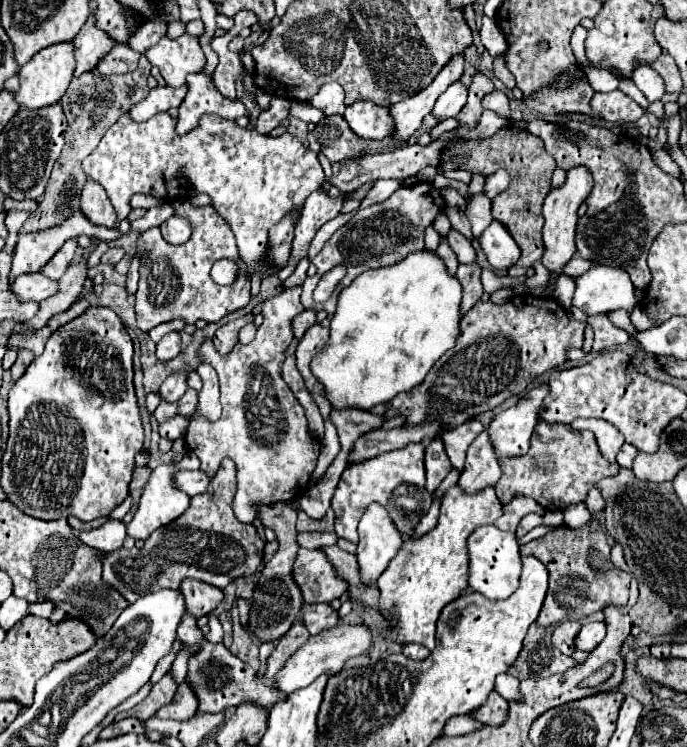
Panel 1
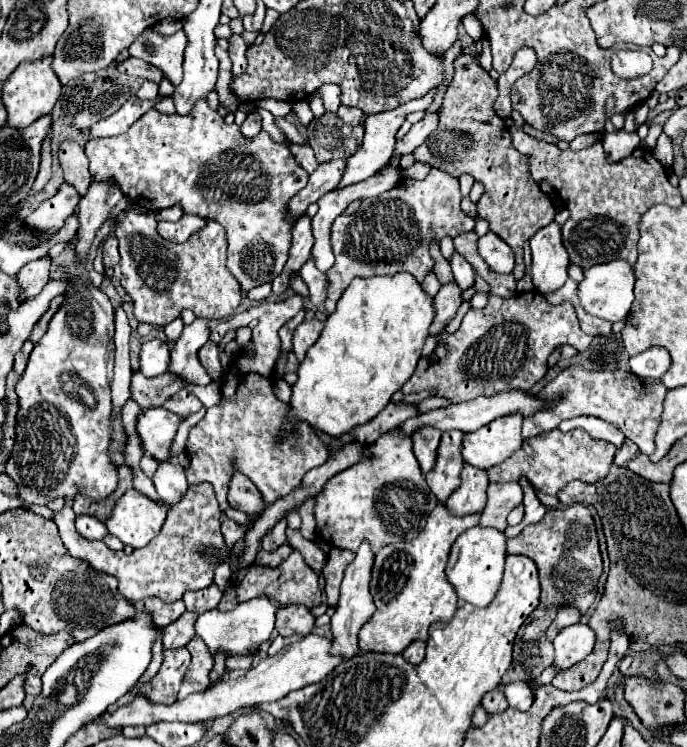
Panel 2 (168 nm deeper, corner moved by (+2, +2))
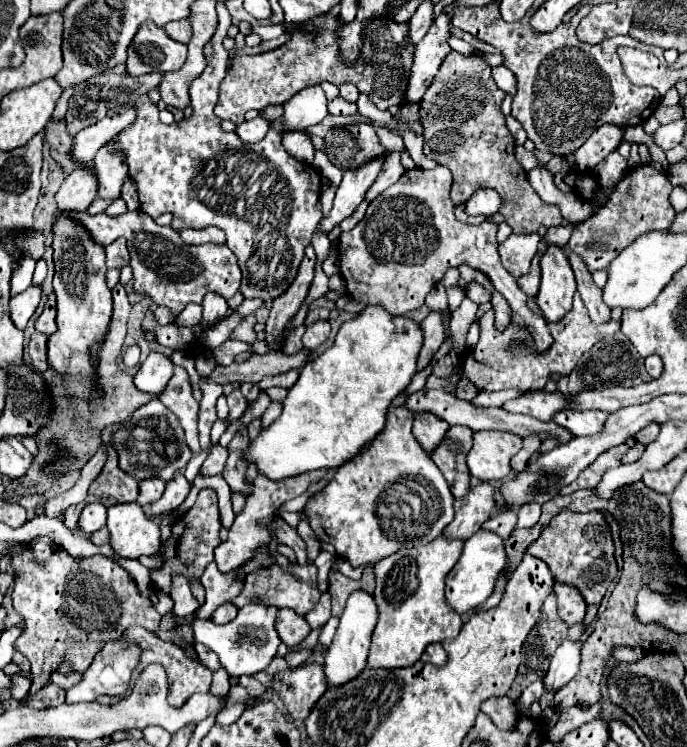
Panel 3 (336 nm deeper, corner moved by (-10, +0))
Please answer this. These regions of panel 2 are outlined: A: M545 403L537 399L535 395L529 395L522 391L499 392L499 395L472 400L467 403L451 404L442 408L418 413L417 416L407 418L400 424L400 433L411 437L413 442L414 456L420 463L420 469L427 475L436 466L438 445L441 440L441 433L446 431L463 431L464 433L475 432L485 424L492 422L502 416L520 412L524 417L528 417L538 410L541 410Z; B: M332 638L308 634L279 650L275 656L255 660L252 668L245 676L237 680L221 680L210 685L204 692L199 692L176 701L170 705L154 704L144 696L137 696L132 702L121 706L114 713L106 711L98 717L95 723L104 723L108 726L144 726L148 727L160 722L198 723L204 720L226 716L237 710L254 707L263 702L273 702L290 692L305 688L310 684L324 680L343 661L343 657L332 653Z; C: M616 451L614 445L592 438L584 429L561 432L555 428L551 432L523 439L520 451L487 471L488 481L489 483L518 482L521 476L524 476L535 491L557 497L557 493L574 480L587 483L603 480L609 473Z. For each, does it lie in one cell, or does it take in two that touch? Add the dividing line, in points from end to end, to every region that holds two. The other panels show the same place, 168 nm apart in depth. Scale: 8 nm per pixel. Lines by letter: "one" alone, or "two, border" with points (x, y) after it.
A: two, border (441, 432), (436, 427), (424, 426), (420, 427), (411, 437)
B: one
C: one

